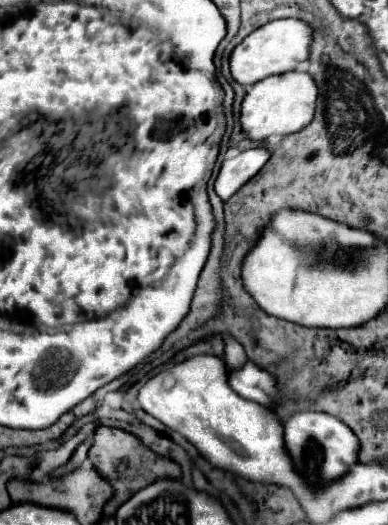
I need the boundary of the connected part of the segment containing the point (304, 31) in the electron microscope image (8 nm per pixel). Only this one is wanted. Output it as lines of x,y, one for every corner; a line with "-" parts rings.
286,18
286,20
272,20
264,24
262,28
254,30
250,36
246,36
232,52
230,56
230,72
236,82
242,86
252,86
268,76
292,72
308,58
308,44
310,44
310,26
302,20

